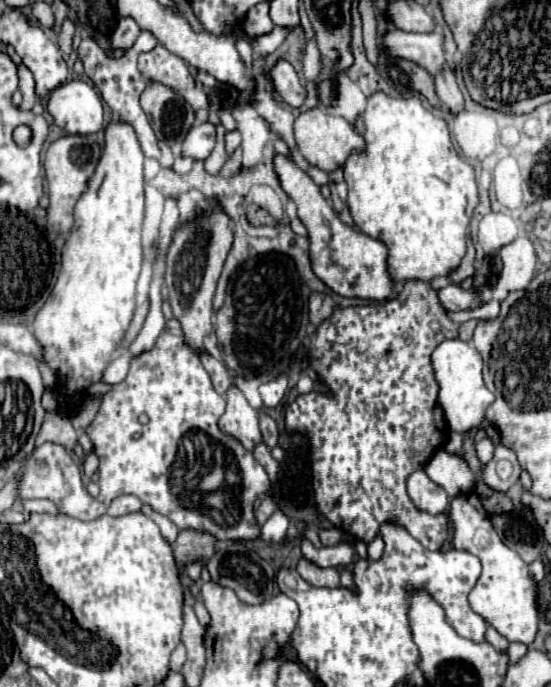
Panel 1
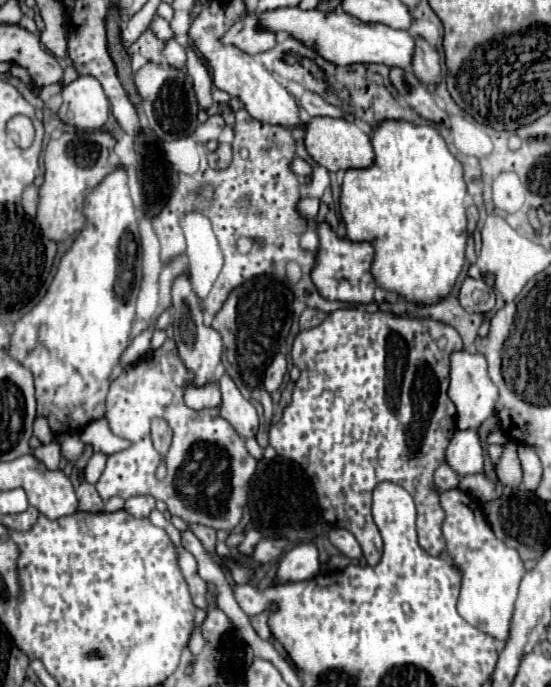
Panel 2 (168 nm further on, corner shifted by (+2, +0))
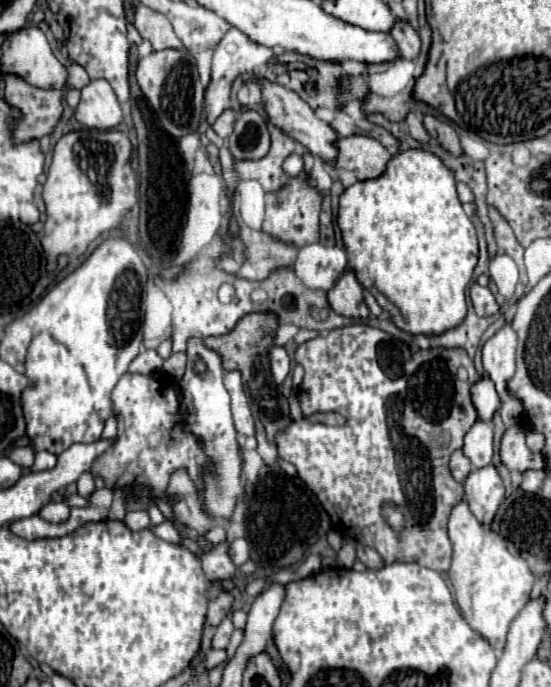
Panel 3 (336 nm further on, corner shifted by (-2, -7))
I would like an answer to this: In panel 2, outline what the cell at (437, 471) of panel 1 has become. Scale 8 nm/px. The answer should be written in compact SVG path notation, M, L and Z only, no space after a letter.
M466 429L466 431L456 431L448 449L446 449L446 461L456 469L460 477L480 473L484 455L482 455L482 445L480 437L476 431Z

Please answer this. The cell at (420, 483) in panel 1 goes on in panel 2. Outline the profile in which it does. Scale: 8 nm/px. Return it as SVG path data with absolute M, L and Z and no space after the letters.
M442 463L436 473L434 473L434 481L436 481L436 489L448 491L452 487L458 487L458 475L452 471L452 467L448 463Z

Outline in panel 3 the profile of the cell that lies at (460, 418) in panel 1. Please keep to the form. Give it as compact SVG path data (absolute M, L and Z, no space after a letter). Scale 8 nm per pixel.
M484 374L480 380L476 380L476 384L472 384L470 396L472 396L472 406L476 408L478 420L490 422L494 418L494 414L500 410L500 396L488 374Z

